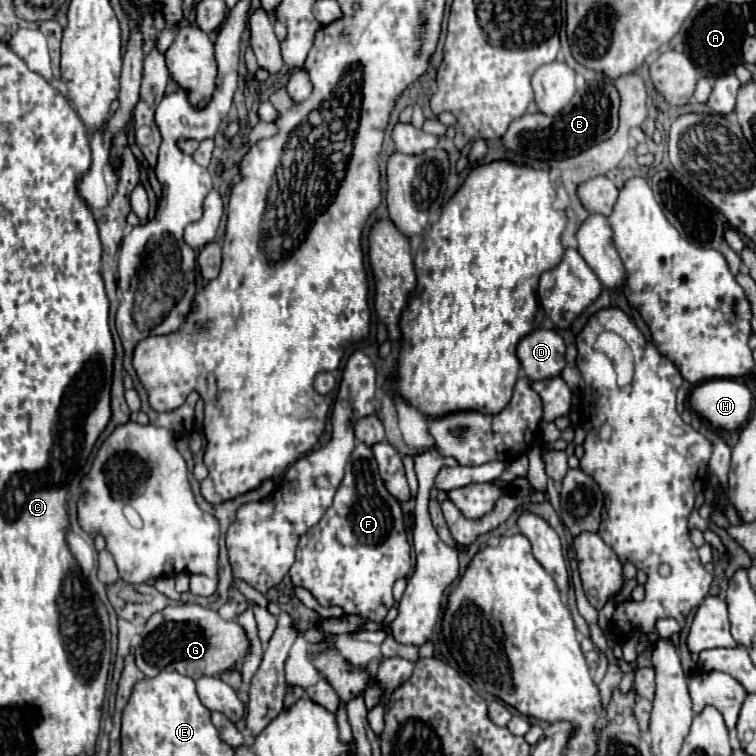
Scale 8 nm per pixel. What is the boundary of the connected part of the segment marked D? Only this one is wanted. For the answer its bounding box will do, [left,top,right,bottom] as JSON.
[516,328,566,382]

